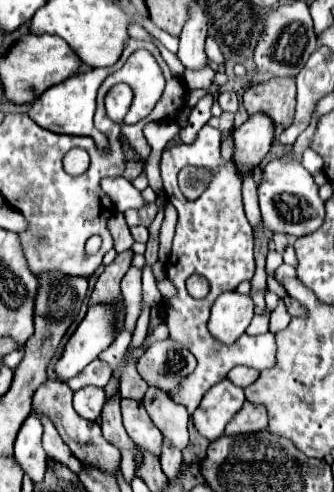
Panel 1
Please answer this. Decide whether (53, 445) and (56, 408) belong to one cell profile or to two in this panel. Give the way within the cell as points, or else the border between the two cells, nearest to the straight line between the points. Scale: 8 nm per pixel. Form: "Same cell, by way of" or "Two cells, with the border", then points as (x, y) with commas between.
Two cells, with the border (39, 416), (46, 417), (52, 422), (60, 433), (62, 440), (70, 447), (72, 454), (81, 463)

